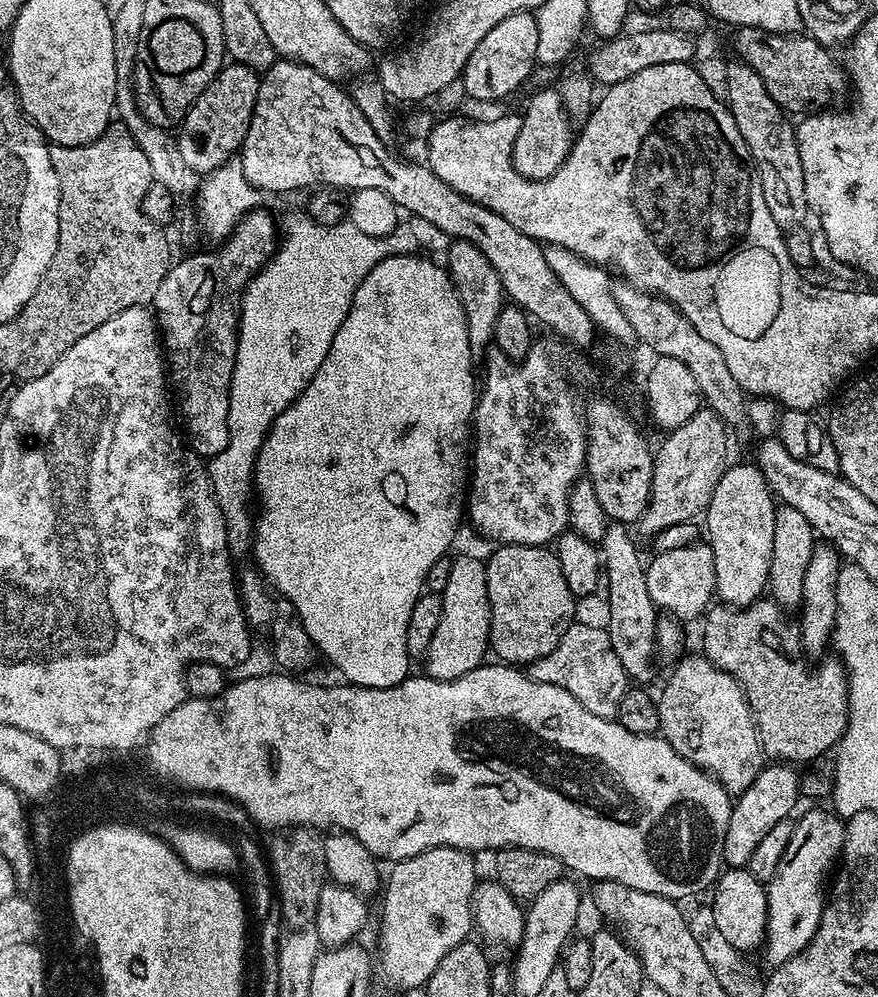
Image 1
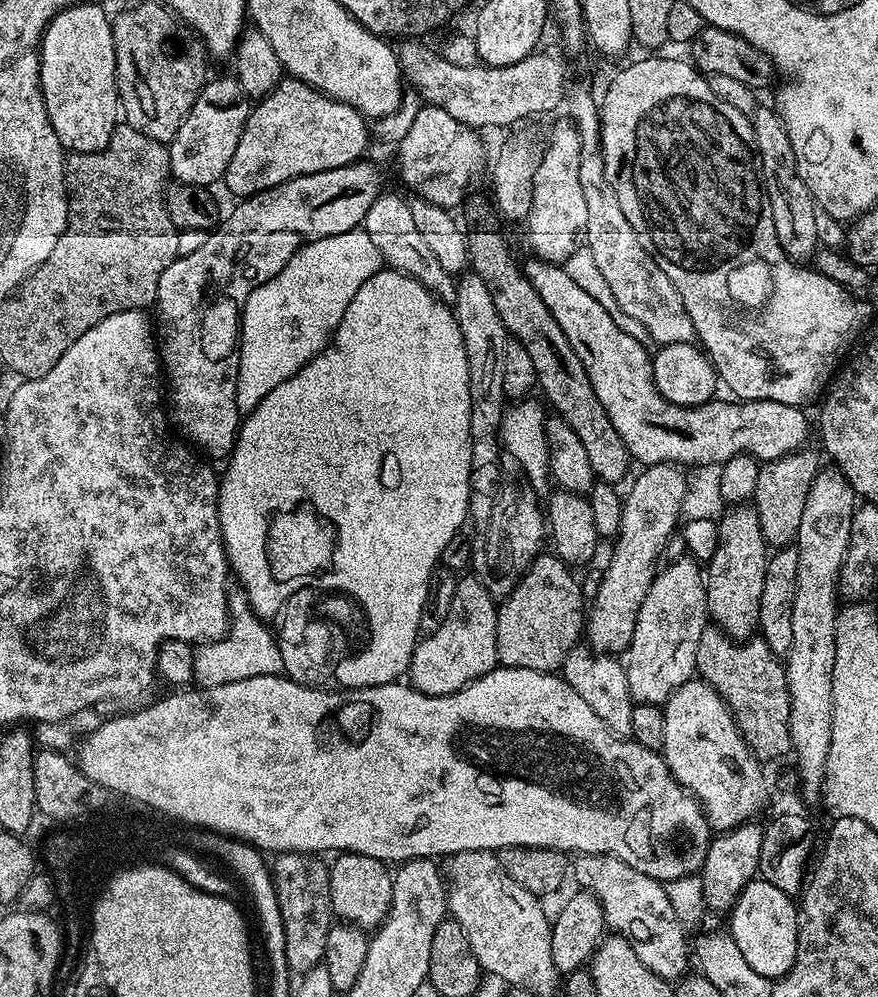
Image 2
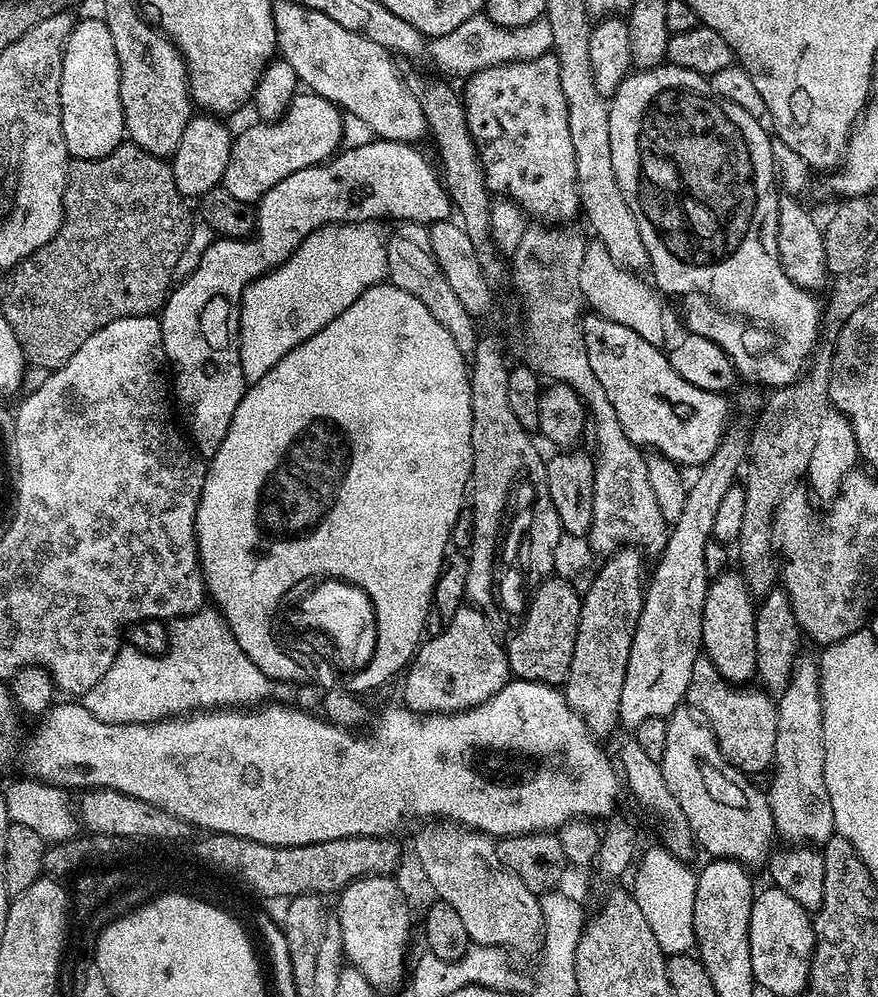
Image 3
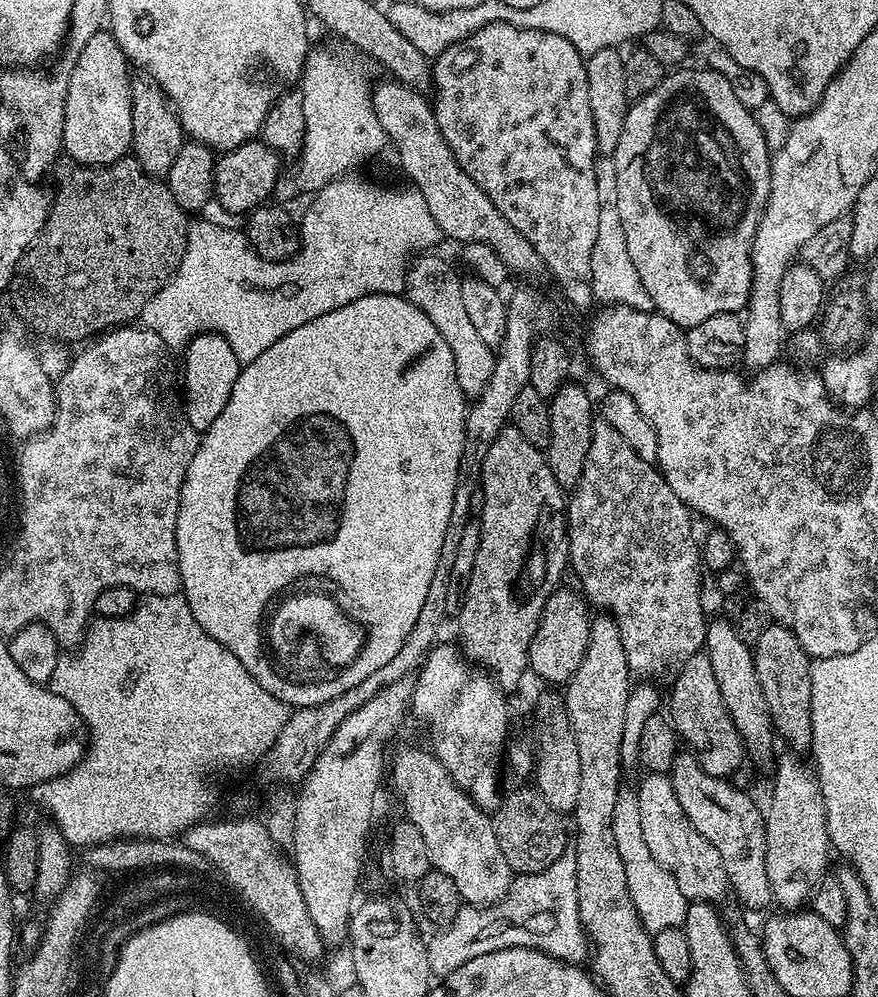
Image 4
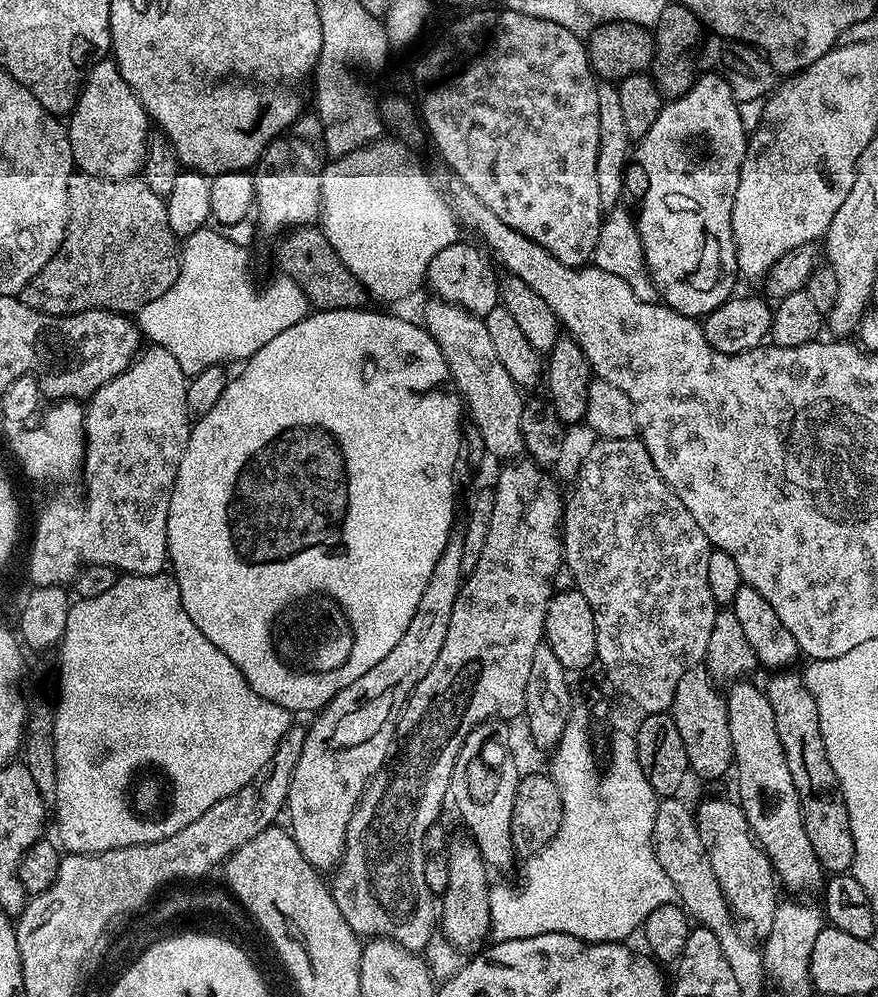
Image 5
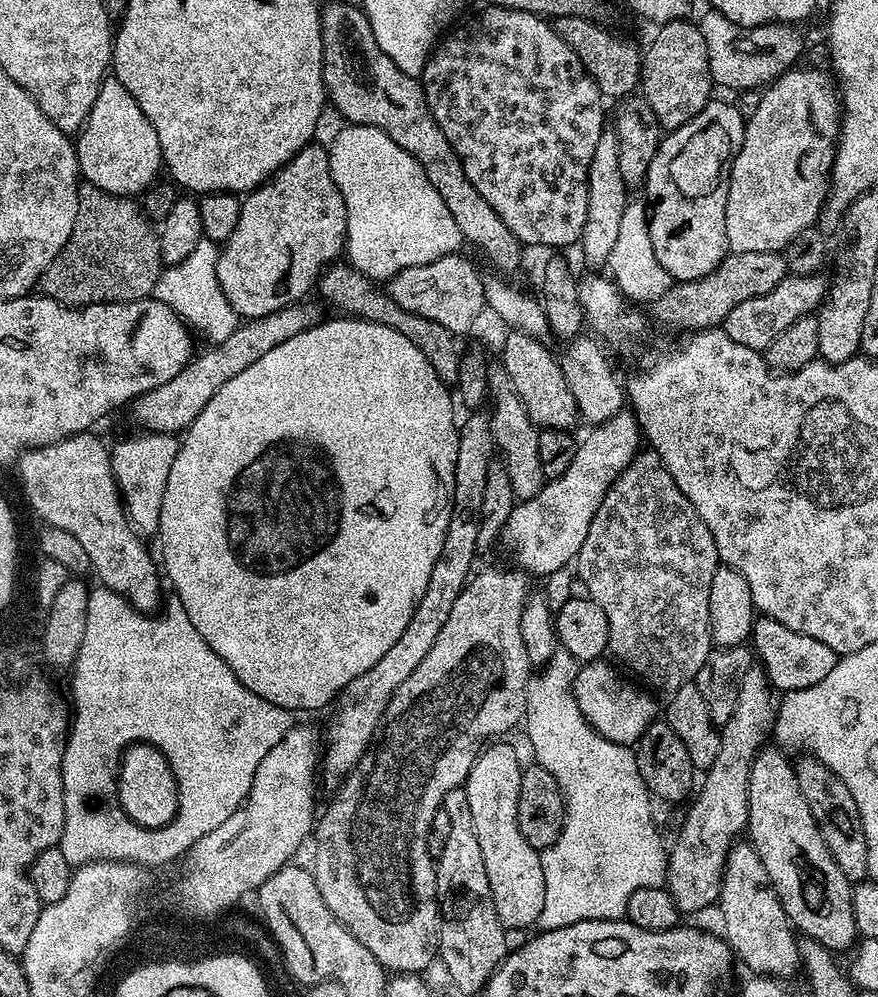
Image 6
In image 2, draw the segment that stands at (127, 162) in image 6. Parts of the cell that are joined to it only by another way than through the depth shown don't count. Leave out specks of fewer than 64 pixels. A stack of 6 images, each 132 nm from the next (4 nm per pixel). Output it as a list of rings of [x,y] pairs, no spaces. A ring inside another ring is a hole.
[[[78,2],[72,8],[65,8],[64,11],[56,13],[56,16],[51,20],[47,28],[44,29],[42,39],[44,41],[41,42],[40,48],[38,47],[38,55],[40,57],[40,89],[44,95],[46,114],[54,126],[54,134],[58,134],[60,145],[69,153],[96,152],[100,148],[105,148],[110,142],[112,132],[116,129],[118,123],[118,117],[122,112],[120,97],[116,94],[116,51],[114,50],[114,38],[112,37],[112,26],[109,17],[104,17],[103,10],[96,4]]]

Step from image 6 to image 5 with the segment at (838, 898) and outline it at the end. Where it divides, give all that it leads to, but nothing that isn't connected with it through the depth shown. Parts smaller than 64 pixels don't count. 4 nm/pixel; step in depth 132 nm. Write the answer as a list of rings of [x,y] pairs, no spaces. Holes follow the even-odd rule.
[[[737,682],[727,689],[726,699],[728,702],[728,721],[730,722],[730,738],[732,739],[732,763],[734,765],[734,776],[736,772],[736,788],[740,791],[738,795],[738,803],[742,811],[746,814],[746,822],[750,826],[753,836],[756,838],[757,844],[760,849],[768,855],[768,861],[772,864],[772,870],[776,874],[776,879],[781,885],[784,884],[789,888],[789,893],[792,894],[804,894],[800,892],[816,892],[821,891],[822,885],[826,880],[826,873],[823,868],[820,867],[818,858],[814,854],[814,846],[810,846],[810,838],[806,834],[806,826],[804,825],[804,816],[800,812],[800,799],[798,798],[798,790],[794,786],[792,781],[792,775],[790,774],[790,766],[786,766],[786,754],[782,750],[782,742],[778,738],[778,730],[774,726],[774,706],[770,706],[768,697],[763,687],[755,688],[754,685],[748,684],[752,682]]]

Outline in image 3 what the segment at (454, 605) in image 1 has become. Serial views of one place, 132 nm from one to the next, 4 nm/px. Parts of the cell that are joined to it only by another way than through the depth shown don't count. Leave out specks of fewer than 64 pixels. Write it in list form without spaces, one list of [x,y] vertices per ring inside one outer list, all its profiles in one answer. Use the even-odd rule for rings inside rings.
[[[462,606],[450,618],[450,622],[436,636],[428,636],[416,650],[411,664],[403,673],[404,700],[403,707],[417,714],[447,714],[464,712],[468,708],[476,708],[486,702],[494,694],[498,694],[508,685],[510,673],[508,670],[508,653],[505,645],[496,641],[492,633],[489,617],[478,608]]]

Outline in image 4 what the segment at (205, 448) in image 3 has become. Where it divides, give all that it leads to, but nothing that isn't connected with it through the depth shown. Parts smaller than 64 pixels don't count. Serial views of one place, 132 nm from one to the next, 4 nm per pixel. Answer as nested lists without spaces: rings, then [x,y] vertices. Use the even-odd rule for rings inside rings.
[[[201,332],[195,336],[188,347],[183,349],[182,356],[184,413],[190,426],[194,426],[194,430],[202,434],[208,429],[210,422],[214,422],[214,418],[222,414],[222,406],[230,402],[230,390],[234,390],[234,382],[238,382],[242,365],[234,350],[230,350],[230,342],[226,342],[226,338],[216,332]]]

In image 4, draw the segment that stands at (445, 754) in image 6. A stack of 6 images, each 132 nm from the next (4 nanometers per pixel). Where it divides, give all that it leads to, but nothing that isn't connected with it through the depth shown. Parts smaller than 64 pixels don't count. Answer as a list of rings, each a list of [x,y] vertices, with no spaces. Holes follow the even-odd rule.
[[[505,426],[498,438],[494,438],[482,462],[480,487],[485,492],[485,505],[478,517],[480,545],[478,558],[474,558],[470,586],[466,590],[466,598],[462,602],[458,617],[458,644],[469,661],[494,674],[494,679],[501,688],[511,690],[519,686],[524,672],[526,676],[529,671],[528,651],[538,630],[542,610],[550,594],[561,587],[560,575],[564,568],[566,572],[570,564],[566,531],[566,492],[555,480],[547,455],[535,444],[522,438],[522,434],[514,426]]]

